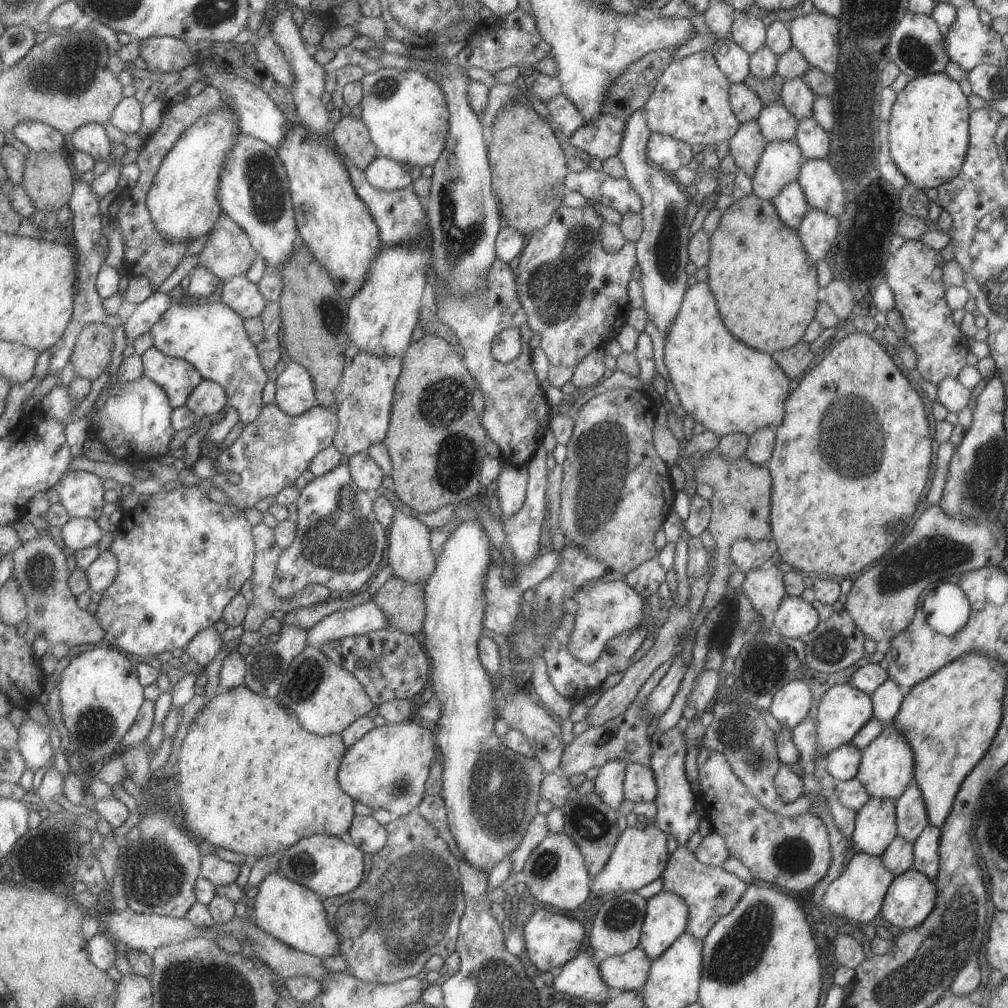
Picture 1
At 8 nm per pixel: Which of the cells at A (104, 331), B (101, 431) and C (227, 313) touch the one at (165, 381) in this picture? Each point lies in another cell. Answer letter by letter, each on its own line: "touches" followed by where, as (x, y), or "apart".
A: apart
B: touches (161, 387)
C: touches (181, 359)

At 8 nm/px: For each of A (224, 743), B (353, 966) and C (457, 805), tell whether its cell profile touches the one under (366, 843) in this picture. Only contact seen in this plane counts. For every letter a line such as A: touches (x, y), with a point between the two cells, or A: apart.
A: touches (352, 824)
B: touches (387, 841)
C: apart

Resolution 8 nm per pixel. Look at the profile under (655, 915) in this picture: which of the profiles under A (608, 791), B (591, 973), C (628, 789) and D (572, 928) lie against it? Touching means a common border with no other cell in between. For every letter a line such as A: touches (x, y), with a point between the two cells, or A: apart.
A: apart
B: apart
C: apart
D: apart

